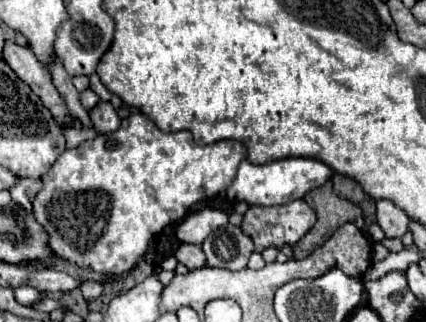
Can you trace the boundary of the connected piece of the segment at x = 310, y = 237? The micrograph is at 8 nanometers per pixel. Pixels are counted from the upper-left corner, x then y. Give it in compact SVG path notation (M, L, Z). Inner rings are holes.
M326 182L324 186L310 190L304 196L304 200L316 210L318 222L292 248L296 260L308 258L308 254L312 254L312 250L322 246L340 226L354 222L358 216L362 216L362 210L356 204L352 204L352 202L348 202L348 200L344 200L332 192L332 182Z

